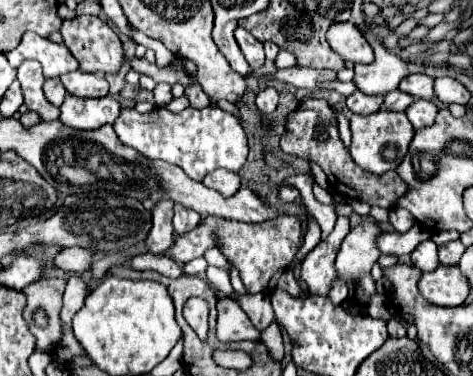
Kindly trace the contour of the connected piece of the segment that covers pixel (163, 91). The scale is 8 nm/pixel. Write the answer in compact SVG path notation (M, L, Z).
M157 84L155 90L153 90L153 94L155 94L155 104L157 106L165 106L165 104L169 104L173 100L171 86L165 86L165 84Z

